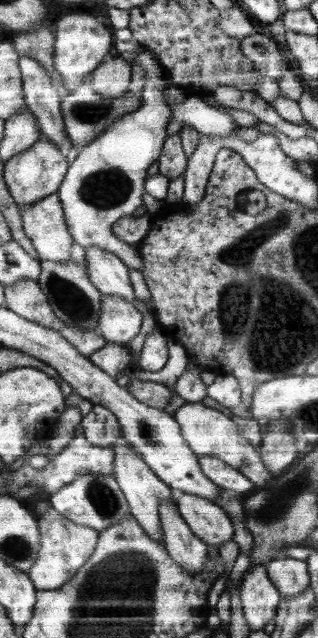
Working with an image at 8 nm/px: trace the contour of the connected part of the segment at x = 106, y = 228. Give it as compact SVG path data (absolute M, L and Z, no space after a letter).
M142 105L138 110L120 116L98 137L79 147L78 156L69 165L68 175L57 191L74 242L84 248L94 246L115 253L130 269L141 271L143 261L138 248L118 239L111 227L119 217L132 215L144 204L142 193L146 172L160 157L171 121L173 115L169 109L166 113L154 113L150 106Z

